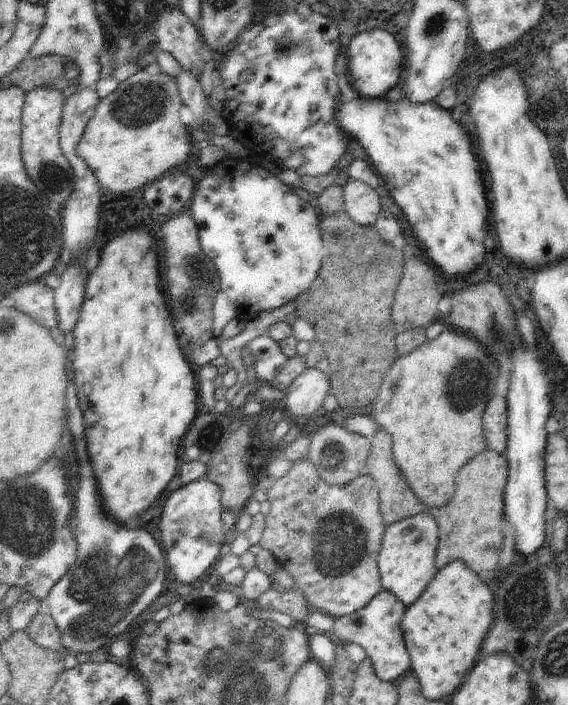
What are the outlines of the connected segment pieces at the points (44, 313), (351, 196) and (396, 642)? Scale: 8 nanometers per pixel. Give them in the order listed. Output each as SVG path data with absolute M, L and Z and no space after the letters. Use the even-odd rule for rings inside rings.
M40 280L12 288L8 296L14 300L13 307L22 314L28 314L34 322L45 326L49 331L58 326L58 314L54 306L54 290Z
M349 178L344 188L344 204L342 211L349 214L357 225L374 227L378 214L383 209L380 196L375 188L368 184Z
M381 590L364 608L335 619L329 637L339 647L352 642L359 644L372 660L376 676L383 681L394 681L398 676L406 674L411 667L401 626L406 609L407 606L404 606L392 592Z

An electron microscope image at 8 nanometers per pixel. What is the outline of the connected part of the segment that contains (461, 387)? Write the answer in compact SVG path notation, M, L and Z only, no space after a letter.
M449 327L434 340L424 341L414 352L397 358L386 373L369 414L380 429L392 436L394 460L426 510L444 508L452 500L458 472L487 448L480 420L494 395L506 395L504 390L508 390L511 371L512 362L506 353L501 354L496 362L496 358L488 356L476 339L466 333L458 334Z

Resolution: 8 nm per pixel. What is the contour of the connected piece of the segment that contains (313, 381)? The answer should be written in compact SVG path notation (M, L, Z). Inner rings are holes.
M307 368L306 372L292 381L286 391L284 410L290 419L310 417L332 393L328 373L317 368Z

